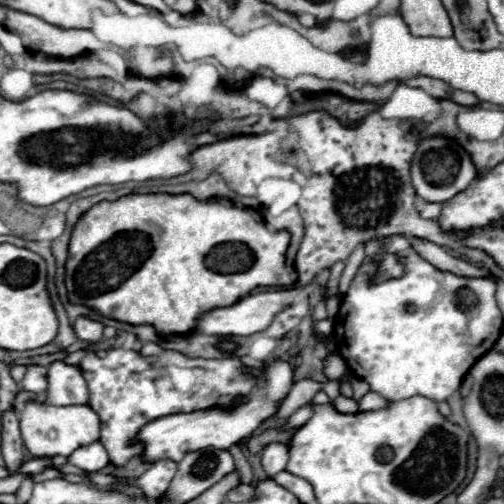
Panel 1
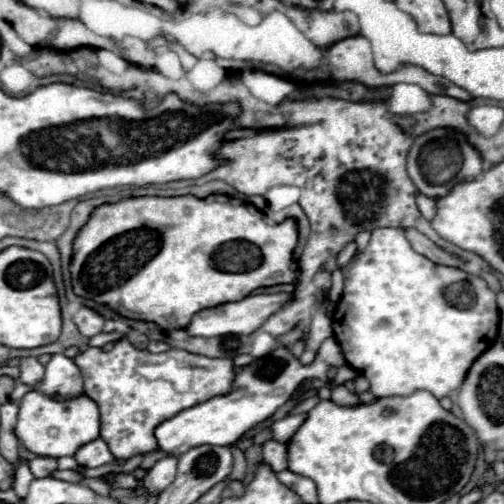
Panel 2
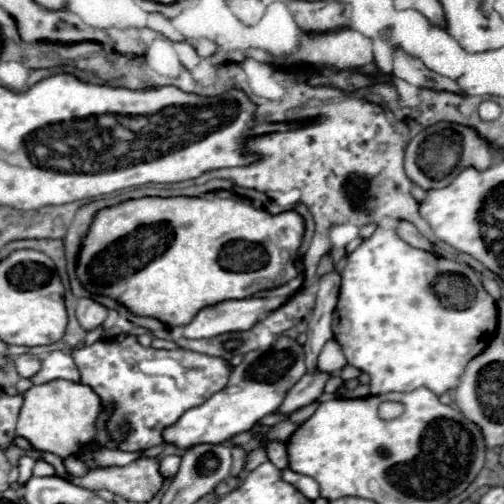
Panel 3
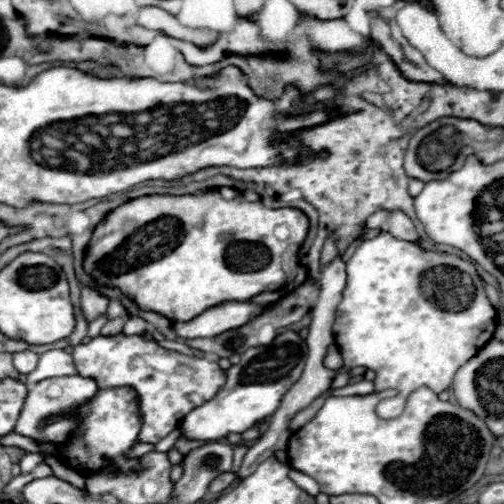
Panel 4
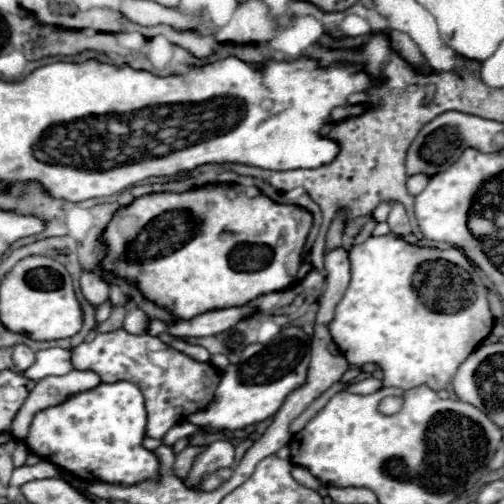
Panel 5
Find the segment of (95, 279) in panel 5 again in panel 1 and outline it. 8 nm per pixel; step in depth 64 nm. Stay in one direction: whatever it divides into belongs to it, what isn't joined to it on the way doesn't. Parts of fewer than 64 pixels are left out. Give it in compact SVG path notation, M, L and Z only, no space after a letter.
M78 316L74 320L74 330L78 334L80 340L88 340L88 342L100 342L102 340L102 330L104 326L88 316Z

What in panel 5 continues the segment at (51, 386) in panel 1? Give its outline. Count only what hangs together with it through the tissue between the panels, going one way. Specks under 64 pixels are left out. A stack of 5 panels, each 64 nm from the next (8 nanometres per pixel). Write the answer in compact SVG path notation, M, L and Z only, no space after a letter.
M46 348L46 350L38 350L36 352L36 362L24 372L24 376L28 376L30 380L42 380L44 376L60 376L64 372L72 370L72 362L70 362L70 350L64 348Z

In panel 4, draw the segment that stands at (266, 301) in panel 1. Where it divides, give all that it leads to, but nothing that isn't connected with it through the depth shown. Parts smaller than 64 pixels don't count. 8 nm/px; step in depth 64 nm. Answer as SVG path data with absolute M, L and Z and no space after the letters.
M226 302L216 308L208 308L200 316L192 318L190 322L182 322L174 326L176 336L180 338L212 338L226 330L240 328L248 324L254 316L262 312L260 306L252 302Z

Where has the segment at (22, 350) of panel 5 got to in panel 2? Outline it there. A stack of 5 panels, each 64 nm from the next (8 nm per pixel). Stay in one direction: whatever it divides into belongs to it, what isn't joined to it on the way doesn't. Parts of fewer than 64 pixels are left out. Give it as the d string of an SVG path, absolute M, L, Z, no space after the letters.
M20 358L20 382L36 386L40 376L44 376L44 366L38 362L38 358Z

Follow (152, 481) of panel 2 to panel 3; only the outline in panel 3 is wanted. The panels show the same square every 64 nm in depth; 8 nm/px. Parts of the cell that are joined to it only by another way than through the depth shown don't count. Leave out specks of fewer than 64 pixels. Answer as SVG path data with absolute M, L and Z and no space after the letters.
M164 456L160 468L164 468L164 476L168 478L178 472L178 466L180 466L180 456Z

